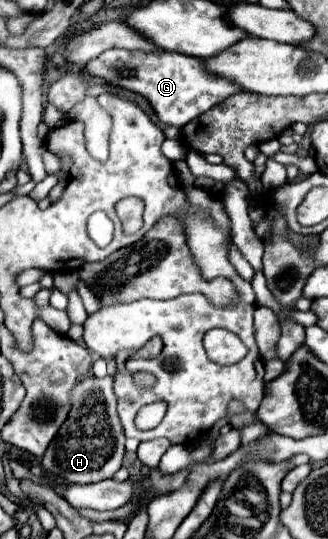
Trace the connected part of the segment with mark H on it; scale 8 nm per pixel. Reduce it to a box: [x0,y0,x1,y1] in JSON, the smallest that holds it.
[41,376,125,484]

